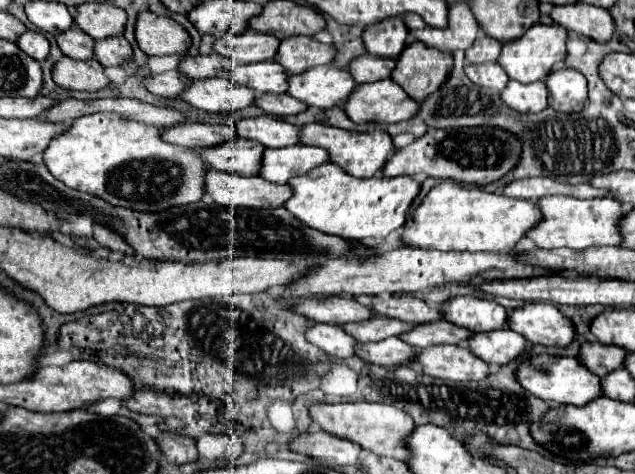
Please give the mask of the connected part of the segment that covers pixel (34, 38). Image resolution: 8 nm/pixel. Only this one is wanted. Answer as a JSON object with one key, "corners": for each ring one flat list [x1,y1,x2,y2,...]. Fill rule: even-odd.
{"corners":[[26,30,26,32,18,38,16,44,18,44,18,48,20,48,22,52,26,52,30,58,34,58,34,60,38,60,38,62,42,62,42,60,48,56,48,50,50,50,48,40,46,40,42,34,30,32,30,30]]}

